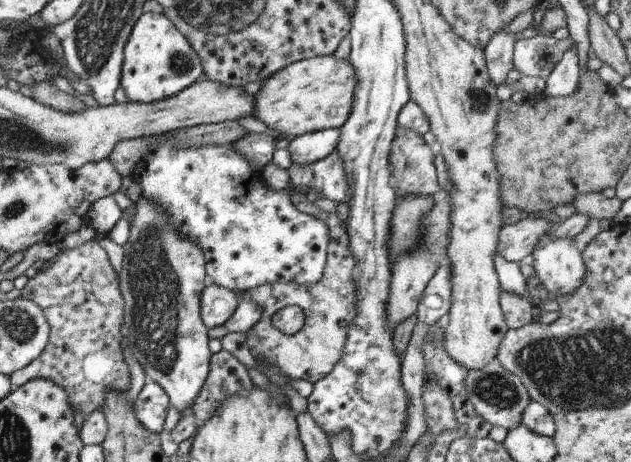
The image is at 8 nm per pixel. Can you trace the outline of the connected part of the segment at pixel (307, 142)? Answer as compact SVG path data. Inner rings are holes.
M319 129L289 140L287 152L293 165L308 165L334 151L339 129Z

